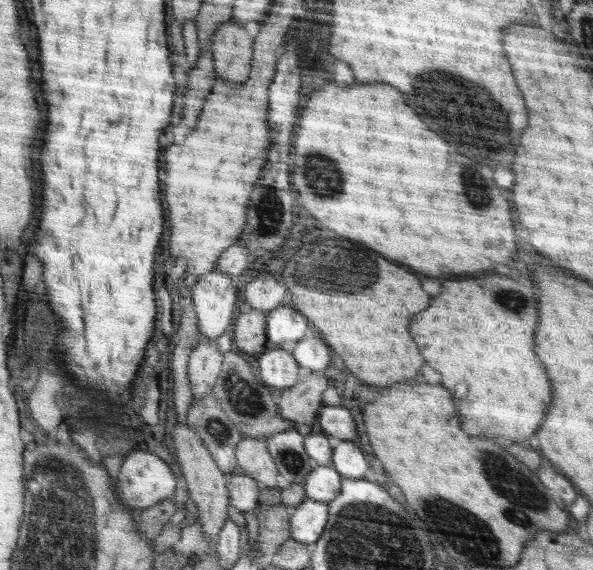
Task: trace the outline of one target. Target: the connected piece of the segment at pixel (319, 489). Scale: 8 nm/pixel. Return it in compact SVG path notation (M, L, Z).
M318 465L302 486L307 498L330 502L339 493L342 479L342 475L339 475L332 465Z

